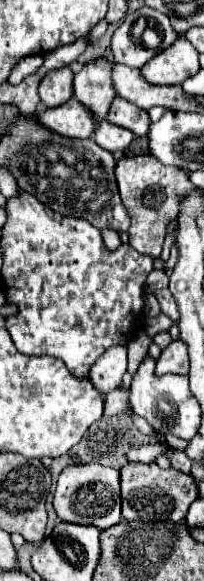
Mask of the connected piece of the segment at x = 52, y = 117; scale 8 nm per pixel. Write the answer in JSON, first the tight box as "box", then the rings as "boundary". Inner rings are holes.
{"box":[38,97,96,139],"boundary":[[[76,97],[68,99],[60,107],[40,111],[38,119],[42,121],[42,125],[64,137],[88,139],[96,129],[96,117]]]}

